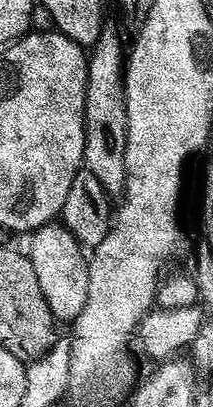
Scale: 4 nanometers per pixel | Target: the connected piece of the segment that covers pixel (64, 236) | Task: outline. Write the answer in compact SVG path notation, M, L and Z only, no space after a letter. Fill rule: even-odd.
M57 220L32 231L30 238L33 239L29 242L27 253L39 279L39 288L43 288L43 300L47 300L47 308L51 308L58 323L72 323L79 312L83 312L83 304L87 304L89 258L86 251L75 240L73 233Z

